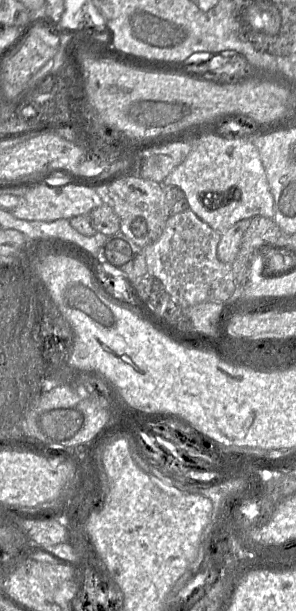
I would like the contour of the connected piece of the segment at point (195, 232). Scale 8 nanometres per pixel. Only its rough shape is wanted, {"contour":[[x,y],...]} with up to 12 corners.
{"contour":[[190,209],[144,247],[147,273],[182,309],[230,302],[221,234]]}

